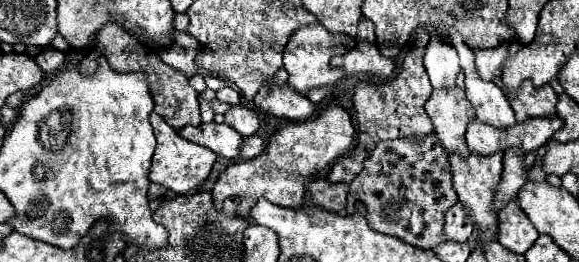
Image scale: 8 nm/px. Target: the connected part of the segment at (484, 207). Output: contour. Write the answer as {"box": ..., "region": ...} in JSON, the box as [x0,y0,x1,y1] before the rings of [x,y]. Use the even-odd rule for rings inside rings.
{"box":[448,153,502,229],"region":[[[450,153],[448,161],[452,165],[452,175],[454,175],[454,189],[458,193],[458,201],[464,203],[470,211],[470,217],[478,229],[498,229],[498,215],[492,211],[492,201],[494,201],[494,191],[496,185],[500,183],[502,175],[502,153],[492,153],[488,157],[470,153],[468,157],[462,157],[458,153]]]}

